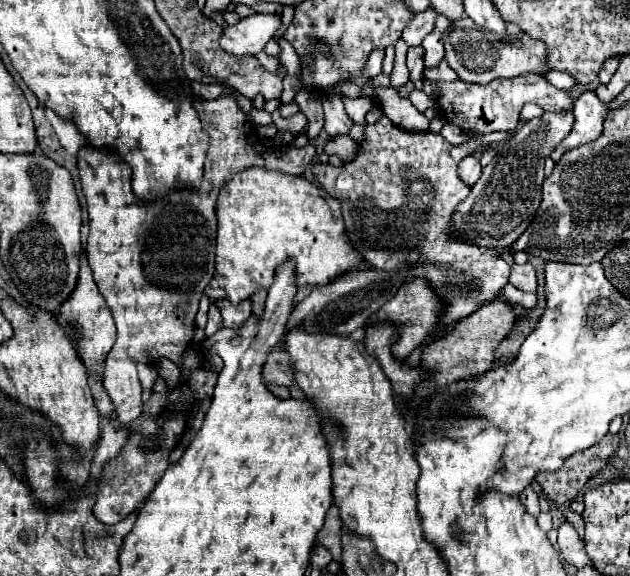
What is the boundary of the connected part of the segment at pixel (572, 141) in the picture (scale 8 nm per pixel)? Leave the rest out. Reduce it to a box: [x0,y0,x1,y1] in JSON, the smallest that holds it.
[552,89,608,161]

